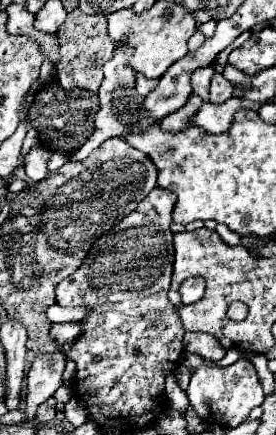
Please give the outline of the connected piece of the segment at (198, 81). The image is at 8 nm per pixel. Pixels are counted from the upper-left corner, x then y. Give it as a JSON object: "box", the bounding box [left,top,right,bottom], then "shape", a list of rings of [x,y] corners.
{"box":[191,67,213,101],"shape":[[[201,67],[201,69],[195,69],[191,73],[191,85],[193,85],[193,91],[203,97],[205,101],[209,99],[209,81],[213,77],[213,69],[211,67]]]}

